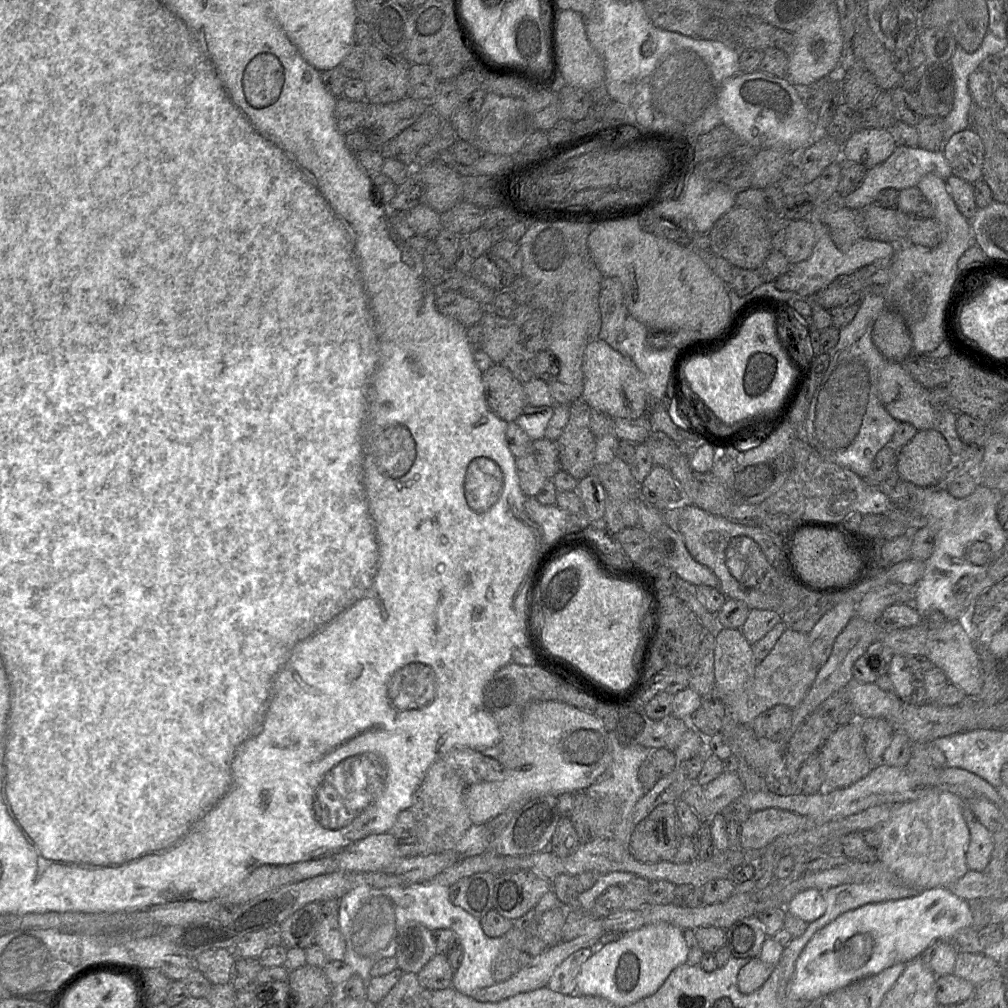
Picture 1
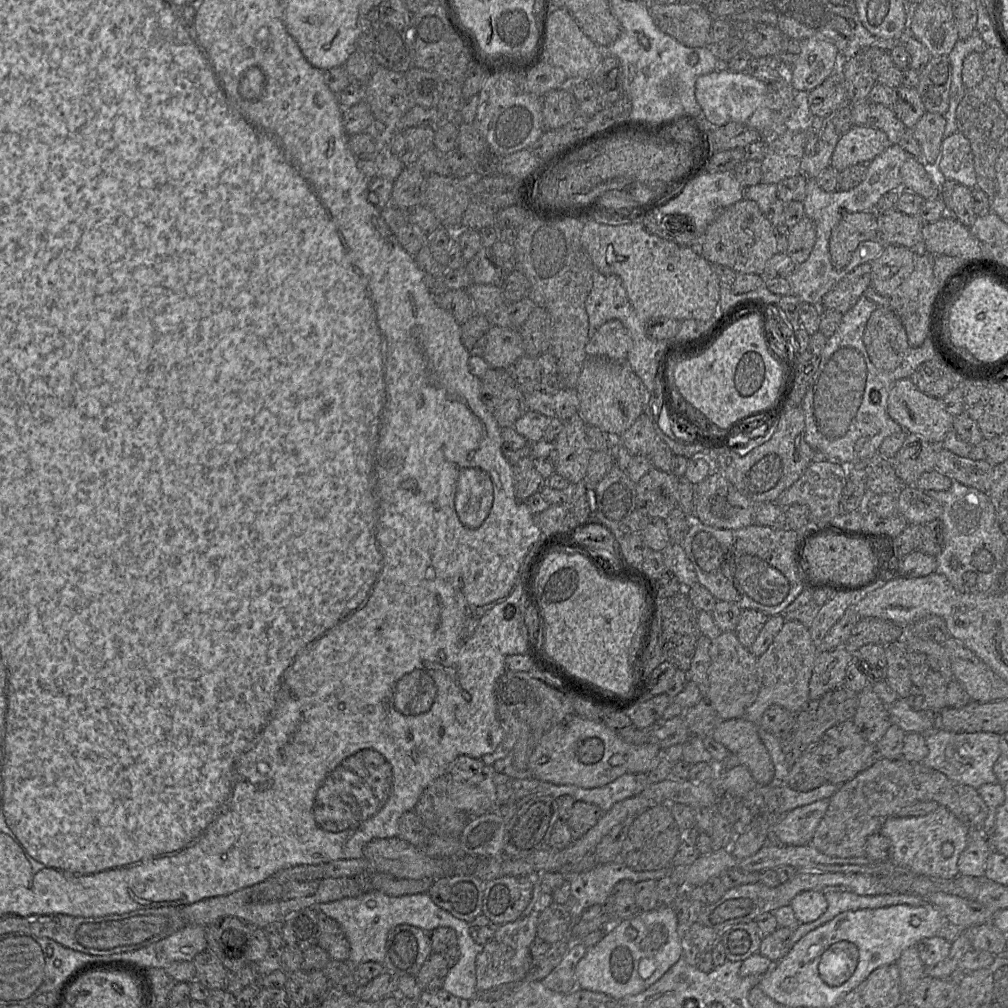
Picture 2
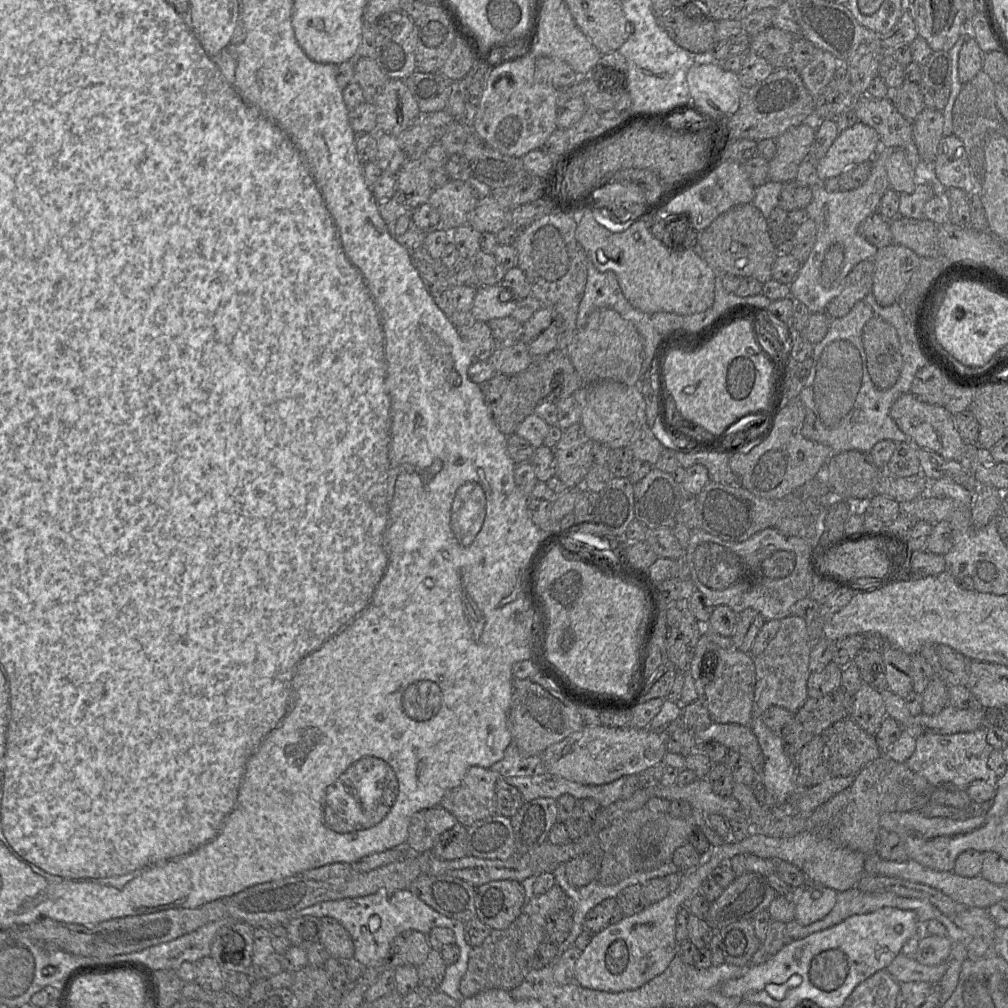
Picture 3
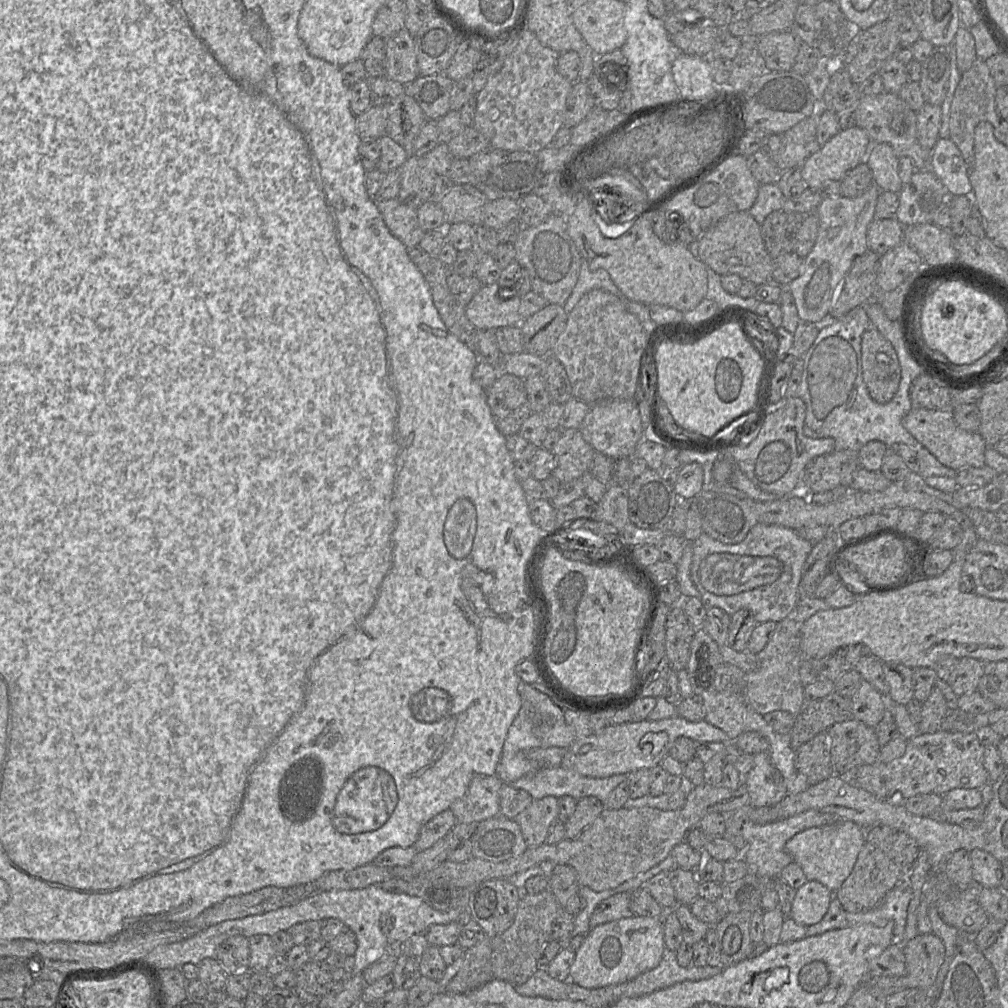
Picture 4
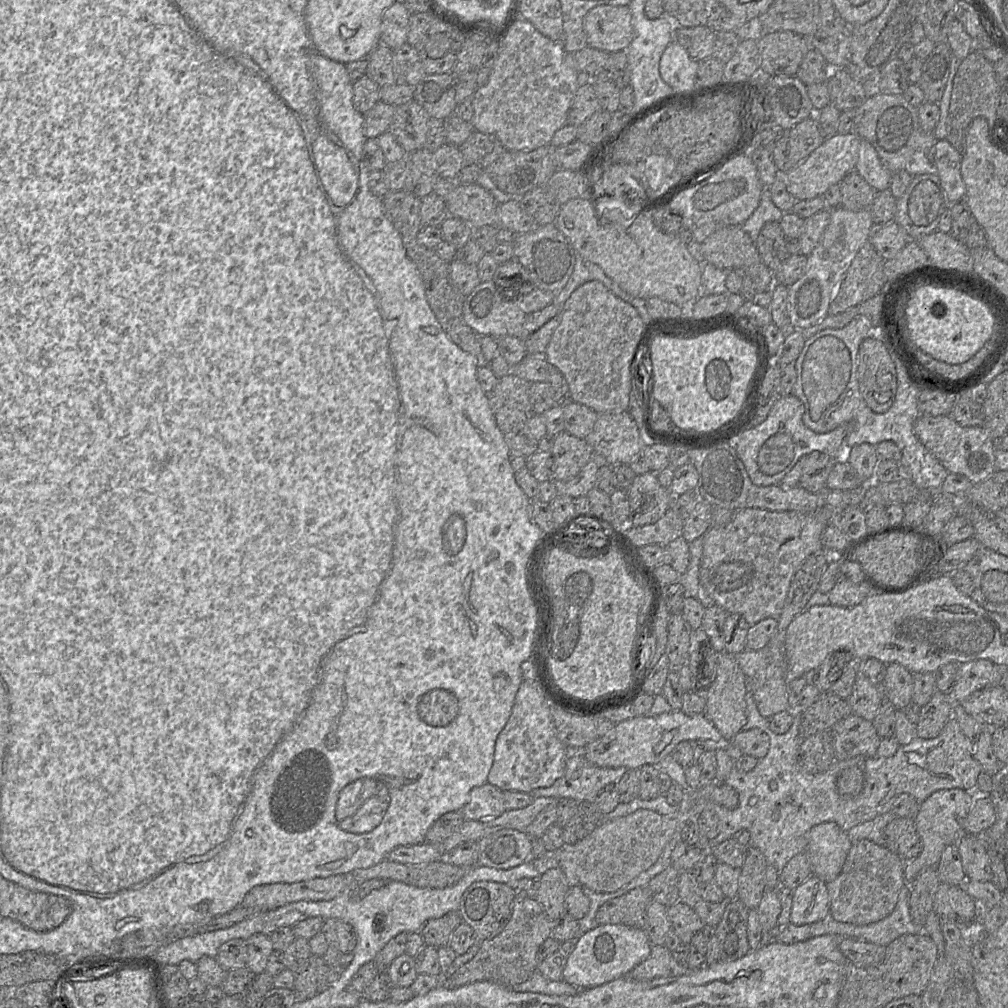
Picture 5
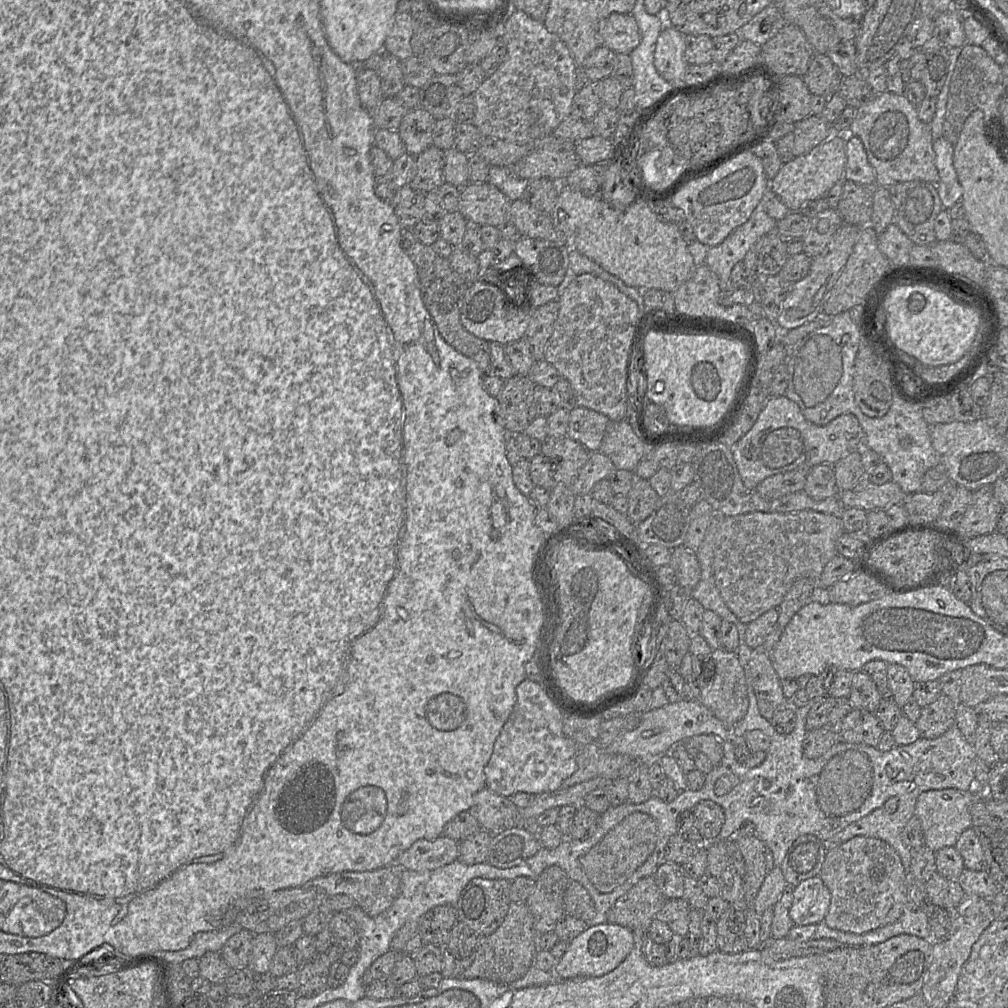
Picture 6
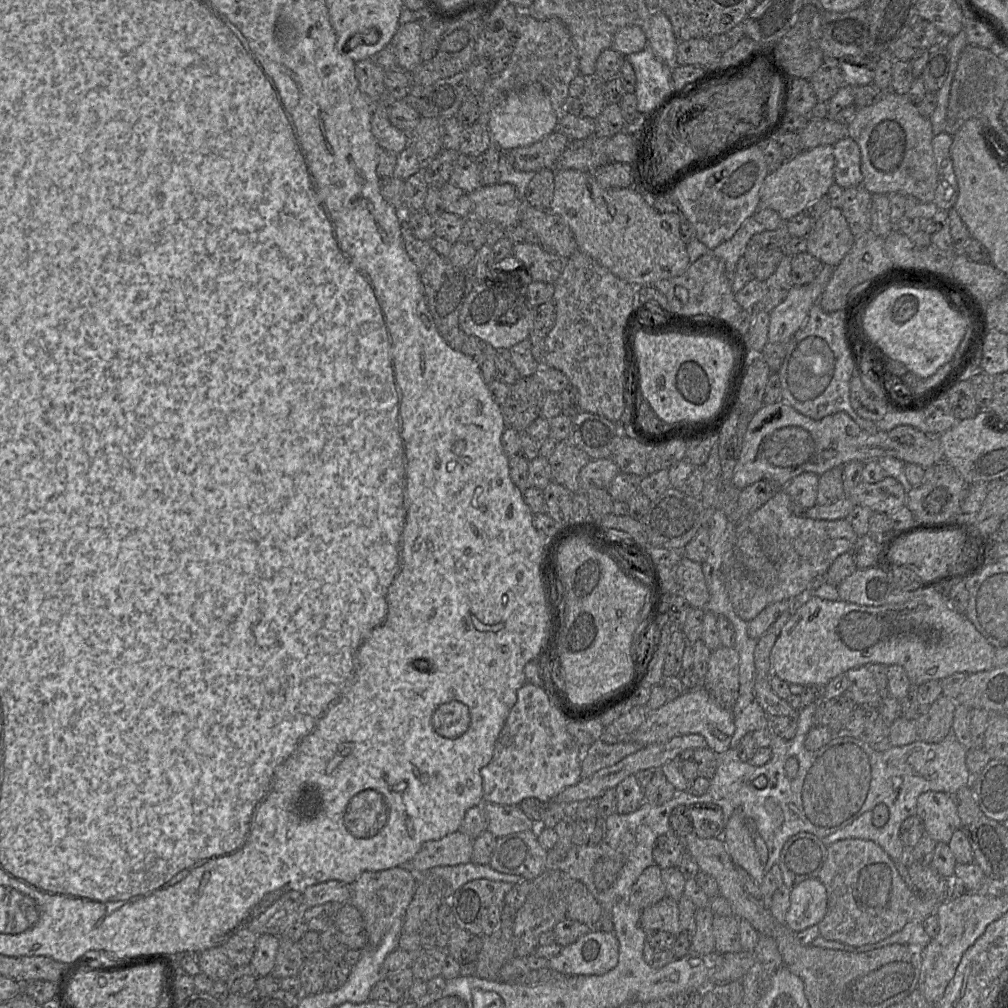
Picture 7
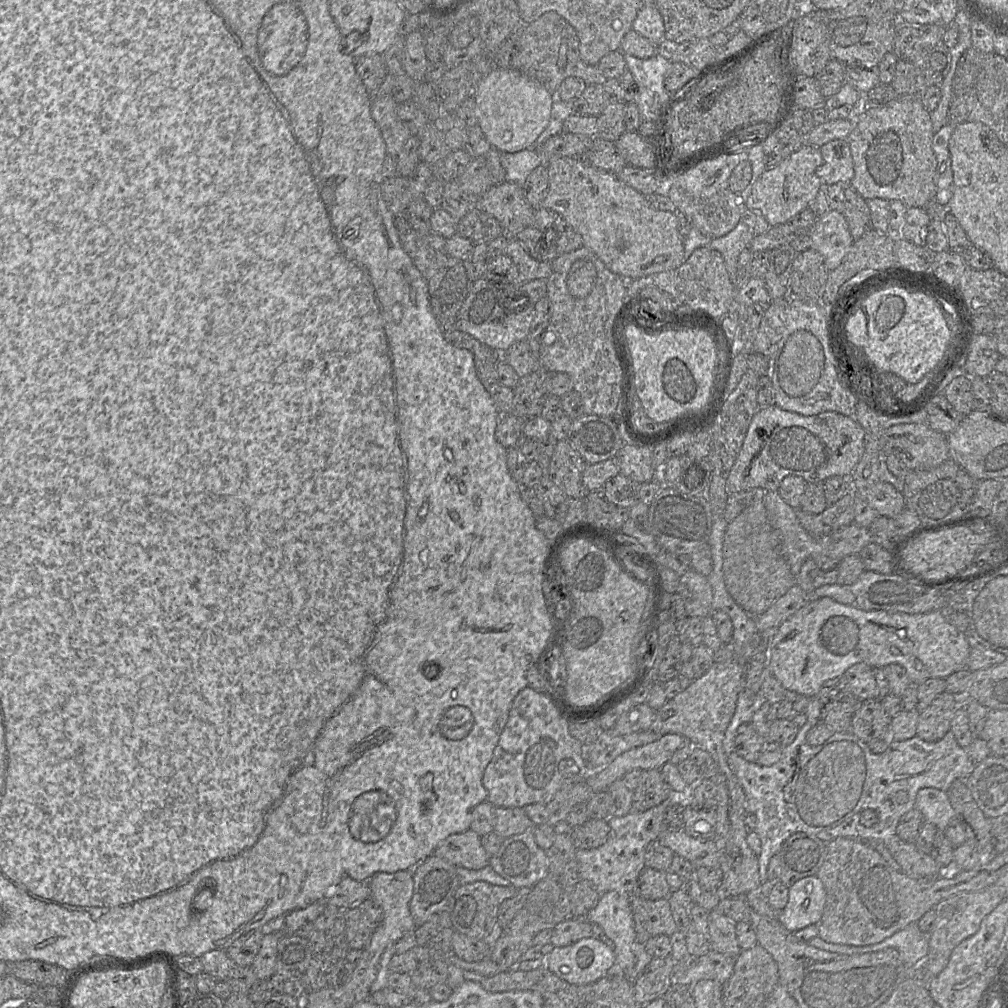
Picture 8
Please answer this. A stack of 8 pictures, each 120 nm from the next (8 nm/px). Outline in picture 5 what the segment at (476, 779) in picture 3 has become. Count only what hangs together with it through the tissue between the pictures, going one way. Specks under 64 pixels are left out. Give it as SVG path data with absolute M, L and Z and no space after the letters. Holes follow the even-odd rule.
M487 782L472 788L469 794L469 801L463 806L461 812L465 820L479 820L499 816L505 810L503 791Z

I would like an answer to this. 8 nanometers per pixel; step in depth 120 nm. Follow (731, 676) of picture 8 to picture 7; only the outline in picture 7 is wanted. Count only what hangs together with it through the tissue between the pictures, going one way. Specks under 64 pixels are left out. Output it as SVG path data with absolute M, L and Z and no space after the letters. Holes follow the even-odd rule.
M700 684L692 690L685 690L682 695L667 701L656 710L649 710L645 721L624 740L646 745L666 742L680 735L699 734L705 738L707 747L719 755L730 748L734 730L732 710L717 705L705 687Z

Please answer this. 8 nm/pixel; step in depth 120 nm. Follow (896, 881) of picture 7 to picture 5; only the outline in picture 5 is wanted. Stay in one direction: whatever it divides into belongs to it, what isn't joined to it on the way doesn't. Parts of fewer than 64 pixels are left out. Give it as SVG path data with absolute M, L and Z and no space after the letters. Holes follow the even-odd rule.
M868 839L852 842L841 872L827 883L829 913L839 922L855 925L879 921L893 911L904 885L905 862L897 854Z

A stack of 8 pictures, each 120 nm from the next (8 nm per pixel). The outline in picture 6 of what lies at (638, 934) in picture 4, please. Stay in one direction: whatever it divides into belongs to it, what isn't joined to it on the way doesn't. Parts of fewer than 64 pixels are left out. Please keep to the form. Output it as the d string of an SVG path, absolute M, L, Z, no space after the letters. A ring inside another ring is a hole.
M603 922L588 925L574 938L565 954L558 960L554 973L560 979L578 977L600 977L616 969L629 955L634 947L634 933L623 926Z

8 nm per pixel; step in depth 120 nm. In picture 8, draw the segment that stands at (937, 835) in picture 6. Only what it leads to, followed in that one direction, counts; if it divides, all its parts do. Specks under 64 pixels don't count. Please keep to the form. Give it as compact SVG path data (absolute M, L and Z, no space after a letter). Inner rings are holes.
M921 788L916 795L915 808L928 821L944 832L949 822L955 818L947 793L937 788Z

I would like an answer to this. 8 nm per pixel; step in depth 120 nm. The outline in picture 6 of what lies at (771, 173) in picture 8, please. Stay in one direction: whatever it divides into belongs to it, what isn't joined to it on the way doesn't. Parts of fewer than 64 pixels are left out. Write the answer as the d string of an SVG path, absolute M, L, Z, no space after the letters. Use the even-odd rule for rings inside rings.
M834 133L809 152L783 163L776 176L770 180L770 190L789 211L799 211L806 203L824 198L835 183L844 181L845 167L846 135Z

